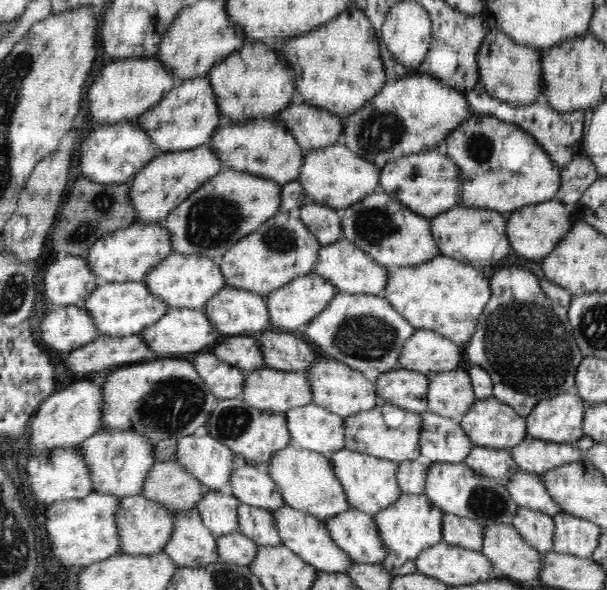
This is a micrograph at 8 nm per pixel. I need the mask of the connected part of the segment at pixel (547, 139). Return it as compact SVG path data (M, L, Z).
M477 83L477 86L466 93L469 100L469 107L476 114L487 115L493 118L499 118L503 122L515 124L521 128L523 132L527 132L535 141L537 141L543 150L550 156L550 159L562 169L566 164L569 164L576 155L587 154L587 148L583 136L584 122L583 119L585 110L573 110L573 112L557 112L551 106L548 106L547 101L541 100L535 104L525 106L513 106L489 97L483 84Z

